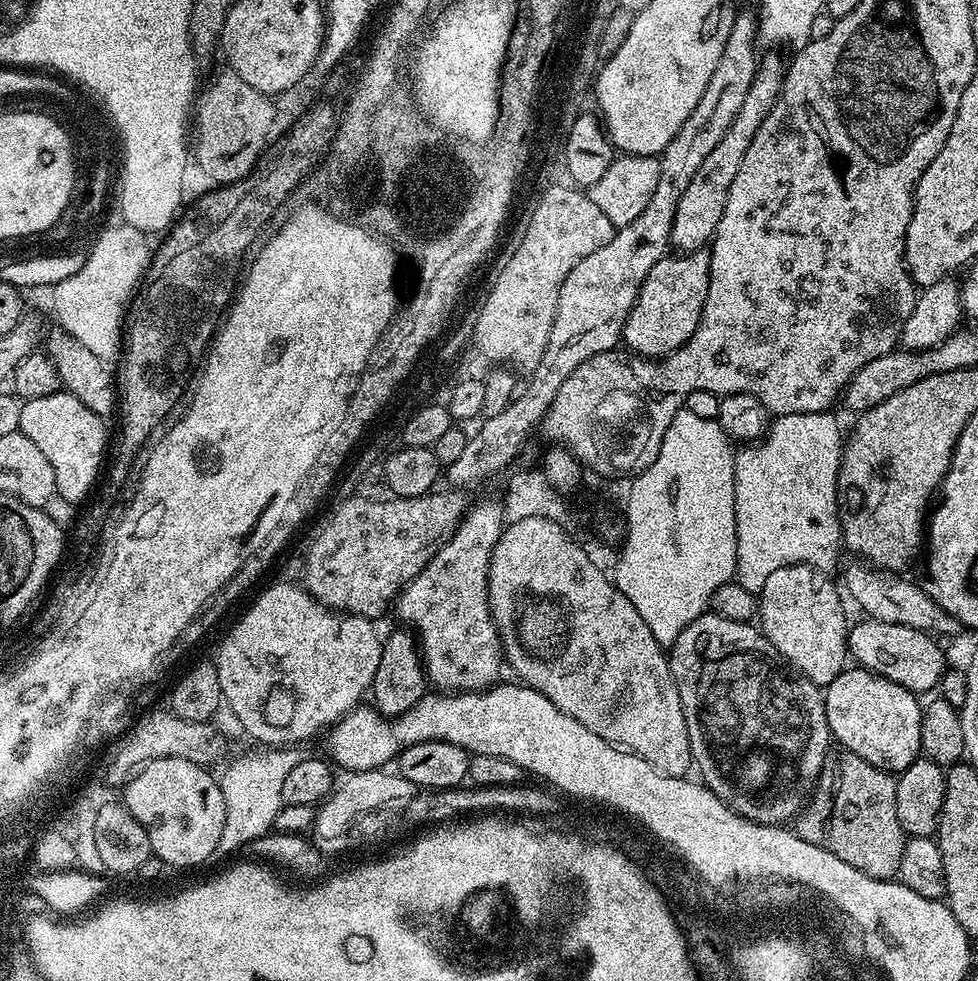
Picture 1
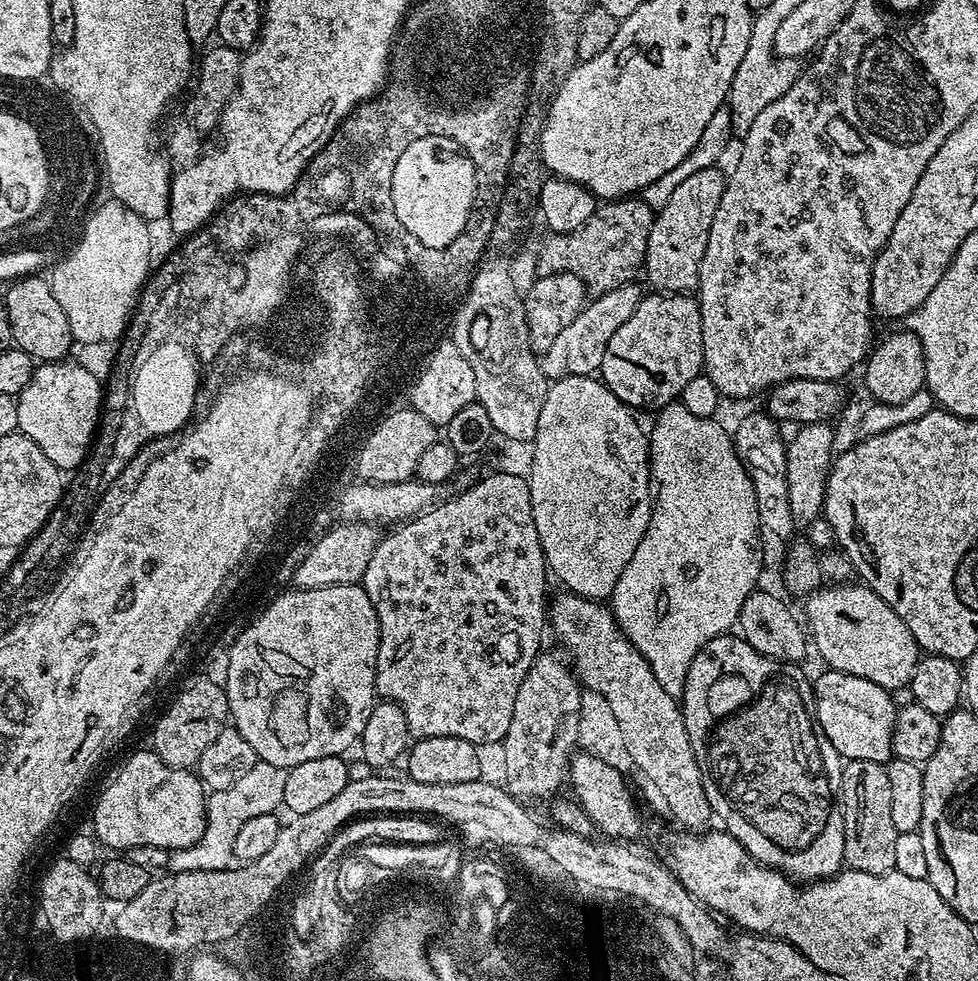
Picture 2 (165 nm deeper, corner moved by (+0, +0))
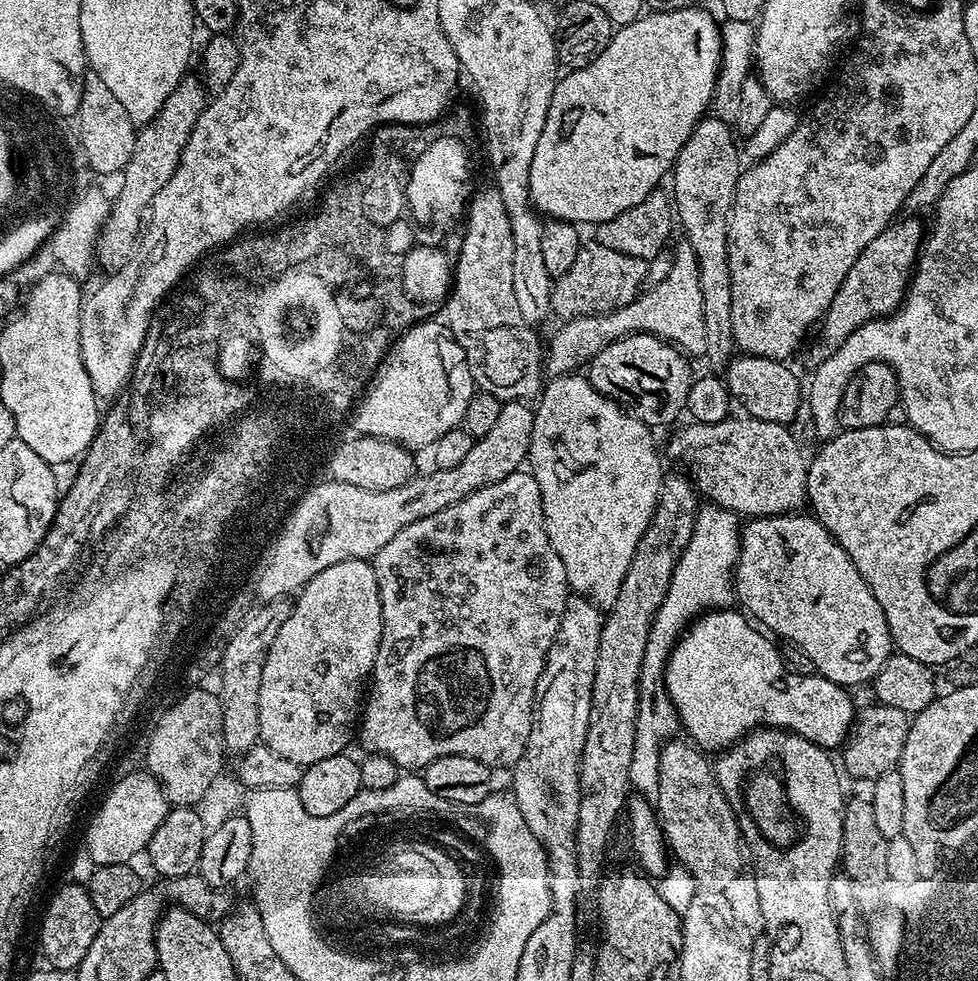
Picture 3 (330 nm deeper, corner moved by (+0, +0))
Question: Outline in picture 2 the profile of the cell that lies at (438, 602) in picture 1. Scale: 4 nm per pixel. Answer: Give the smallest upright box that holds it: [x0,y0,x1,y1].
[362,470,550,746]

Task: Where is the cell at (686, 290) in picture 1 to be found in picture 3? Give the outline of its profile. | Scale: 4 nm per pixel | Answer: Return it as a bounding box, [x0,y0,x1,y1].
[586,332,694,426]

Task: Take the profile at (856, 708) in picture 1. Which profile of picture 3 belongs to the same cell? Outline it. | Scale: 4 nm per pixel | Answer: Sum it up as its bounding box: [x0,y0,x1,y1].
[664,610,858,750]

